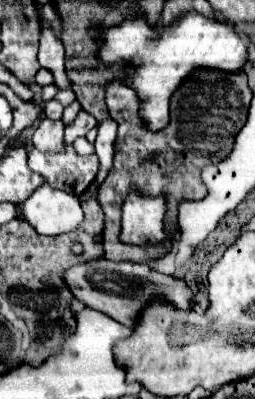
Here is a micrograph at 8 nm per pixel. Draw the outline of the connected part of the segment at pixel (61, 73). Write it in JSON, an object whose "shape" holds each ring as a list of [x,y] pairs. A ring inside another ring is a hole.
{"shape":[[[41,20],[41,24],[43,24],[43,30],[41,30],[41,44],[39,44],[39,64],[41,68],[51,71],[54,77],[54,84],[57,84],[57,88],[71,90],[73,84],[69,82],[69,78],[67,78],[65,72],[65,48],[63,48],[63,42],[55,36],[55,32],[51,30],[49,24],[45,24],[43,20]]]}

